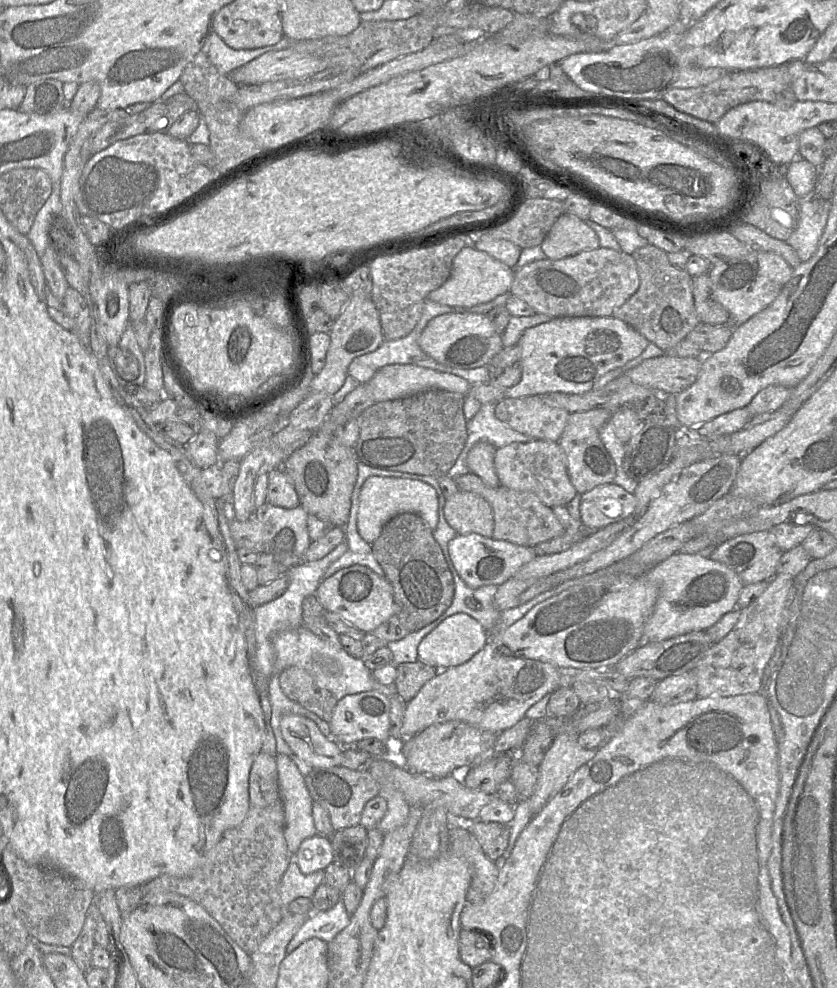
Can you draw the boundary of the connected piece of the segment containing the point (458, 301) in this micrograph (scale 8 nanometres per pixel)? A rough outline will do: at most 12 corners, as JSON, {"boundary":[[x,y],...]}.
{"boundary":[[475,247],[428,299],[472,307],[510,292],[514,269]]}

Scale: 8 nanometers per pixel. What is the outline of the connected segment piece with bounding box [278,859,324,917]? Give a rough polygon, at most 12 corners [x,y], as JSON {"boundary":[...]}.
{"boundary":[[291,860],[278,887],[282,917],[294,899],[312,900],[324,870],[303,874]]}

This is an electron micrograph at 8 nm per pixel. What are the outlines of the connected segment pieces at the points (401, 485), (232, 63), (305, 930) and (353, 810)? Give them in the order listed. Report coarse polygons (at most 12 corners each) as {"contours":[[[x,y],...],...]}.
{"contours":[[[369,477],[358,531],[369,544],[394,517],[412,513],[434,531],[438,496],[429,484]],[[212,31],[202,51],[223,75],[259,56],[287,49],[291,41],[244,50],[229,47]],[[340,899],[314,911],[286,947],[290,954],[310,938],[328,943],[351,920]],[[312,768],[304,781],[334,831],[360,825],[379,785],[368,771]]]}

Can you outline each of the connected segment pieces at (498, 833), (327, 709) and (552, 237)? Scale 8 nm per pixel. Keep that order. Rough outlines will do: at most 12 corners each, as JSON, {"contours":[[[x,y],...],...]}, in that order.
{"contours":[[[476,820],[468,829],[488,859],[503,855],[507,824]],[[298,666],[279,674],[290,700],[329,723],[337,699]],[[563,213],[541,248],[550,260],[600,247],[596,232]]]}

